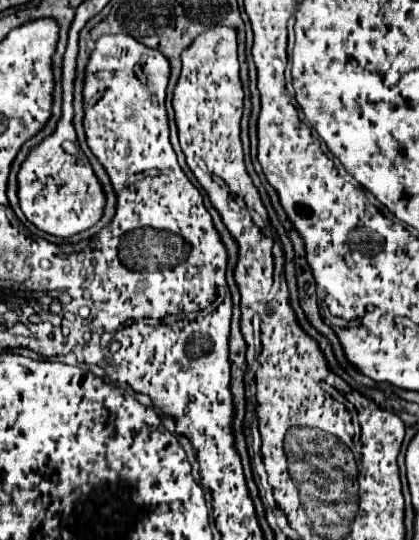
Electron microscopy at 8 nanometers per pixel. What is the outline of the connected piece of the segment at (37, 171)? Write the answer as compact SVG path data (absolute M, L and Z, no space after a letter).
M65 50L63 54L63 64L61 64L63 112L57 122L57 128L51 136L43 138L37 146L31 148L17 174L17 196L23 214L39 230L59 238L69 238L77 232L91 228L101 218L105 206L105 194L97 176L93 174L93 170L89 170L89 164L85 160L79 160L79 156L75 156L77 136L73 128L73 108L71 108L75 56L77 52L73 50Z

